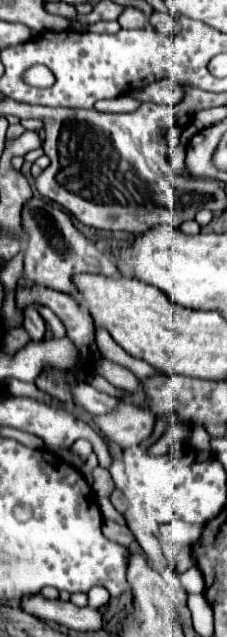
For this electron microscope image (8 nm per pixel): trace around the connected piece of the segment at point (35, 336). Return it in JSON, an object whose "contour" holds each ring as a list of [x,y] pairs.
{"contour":[[[26,307],[23,311],[23,328],[27,331],[32,341],[41,341],[45,336],[45,321],[38,313],[36,307]]]}

